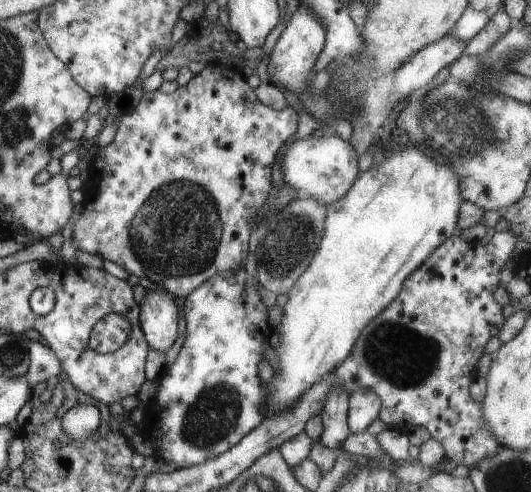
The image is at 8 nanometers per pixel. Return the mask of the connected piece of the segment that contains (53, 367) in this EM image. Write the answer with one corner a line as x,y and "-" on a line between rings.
32,340
25,346
30,350
30,368
28,368
28,374
24,377
32,388
35,388
41,382
46,382
52,376
57,378
62,376
64,373
62,363
52,347
43,346
38,341

